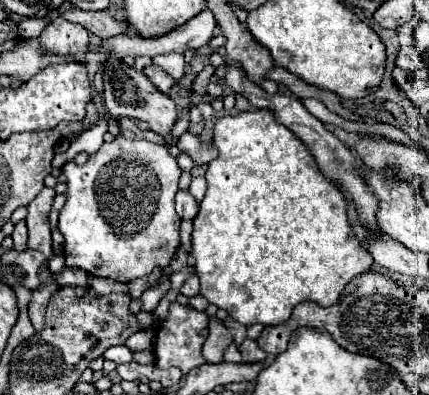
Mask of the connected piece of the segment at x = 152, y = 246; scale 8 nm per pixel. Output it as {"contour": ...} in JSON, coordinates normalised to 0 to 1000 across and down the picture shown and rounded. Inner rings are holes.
{"contour":[[[270,347],[261,362],[242,362],[191,423],[154,413],[145,438],[154,443],[154,519],[140,534],[135,580],[149,595],[149,651],[159,676],[196,681],[219,701],[252,701],[280,716],[303,716],[326,701],[345,701],[354,681],[387,676],[420,620],[420,549],[406,534],[406,494],[415,484],[415,453],[424,428],[382,367],[350,362],[340,352],[298,357]]]}

